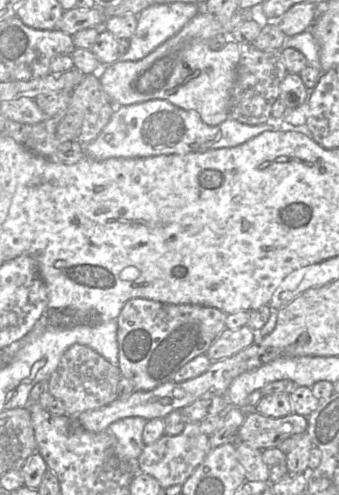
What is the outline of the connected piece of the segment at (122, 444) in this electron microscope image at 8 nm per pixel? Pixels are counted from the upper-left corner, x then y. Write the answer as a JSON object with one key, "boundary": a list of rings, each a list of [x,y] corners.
{"boundary":[[[139,416],[126,417],[111,423],[107,429],[117,439],[117,456],[132,466],[134,474],[140,472],[138,458],[145,446],[142,433],[147,421]]]}

